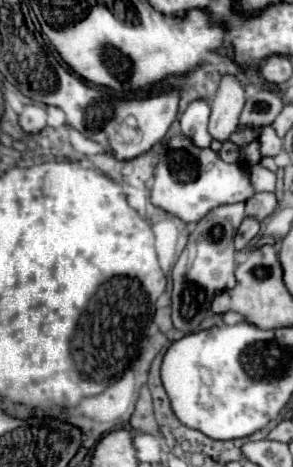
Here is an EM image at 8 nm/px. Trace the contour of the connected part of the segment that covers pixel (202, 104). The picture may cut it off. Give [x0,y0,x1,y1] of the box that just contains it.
[180,99,212,147]

